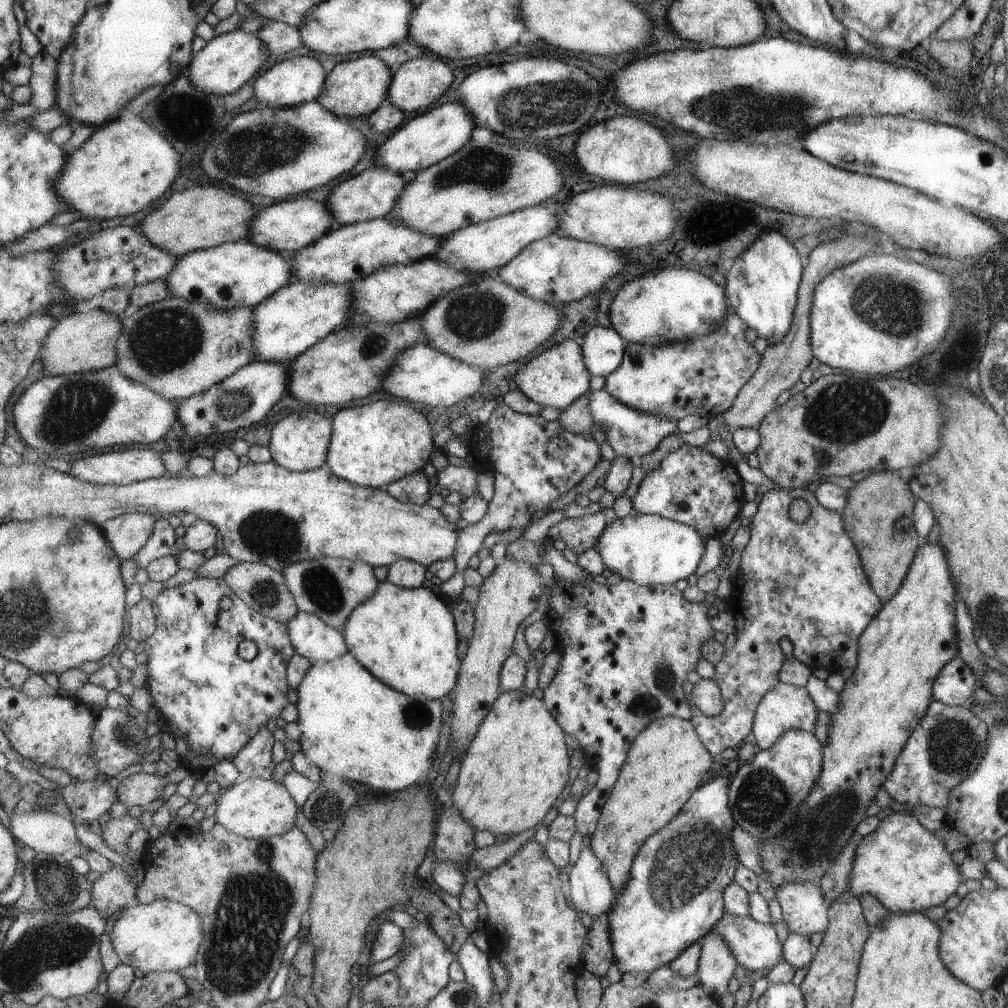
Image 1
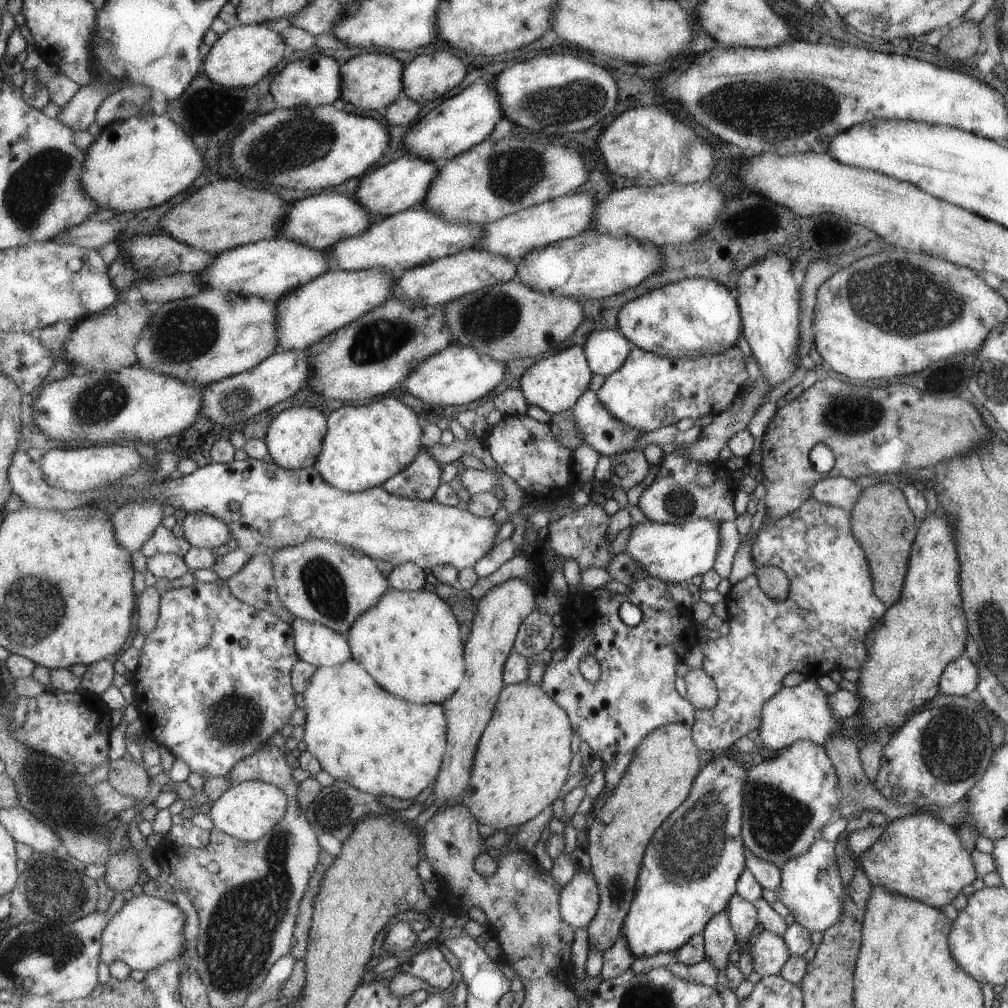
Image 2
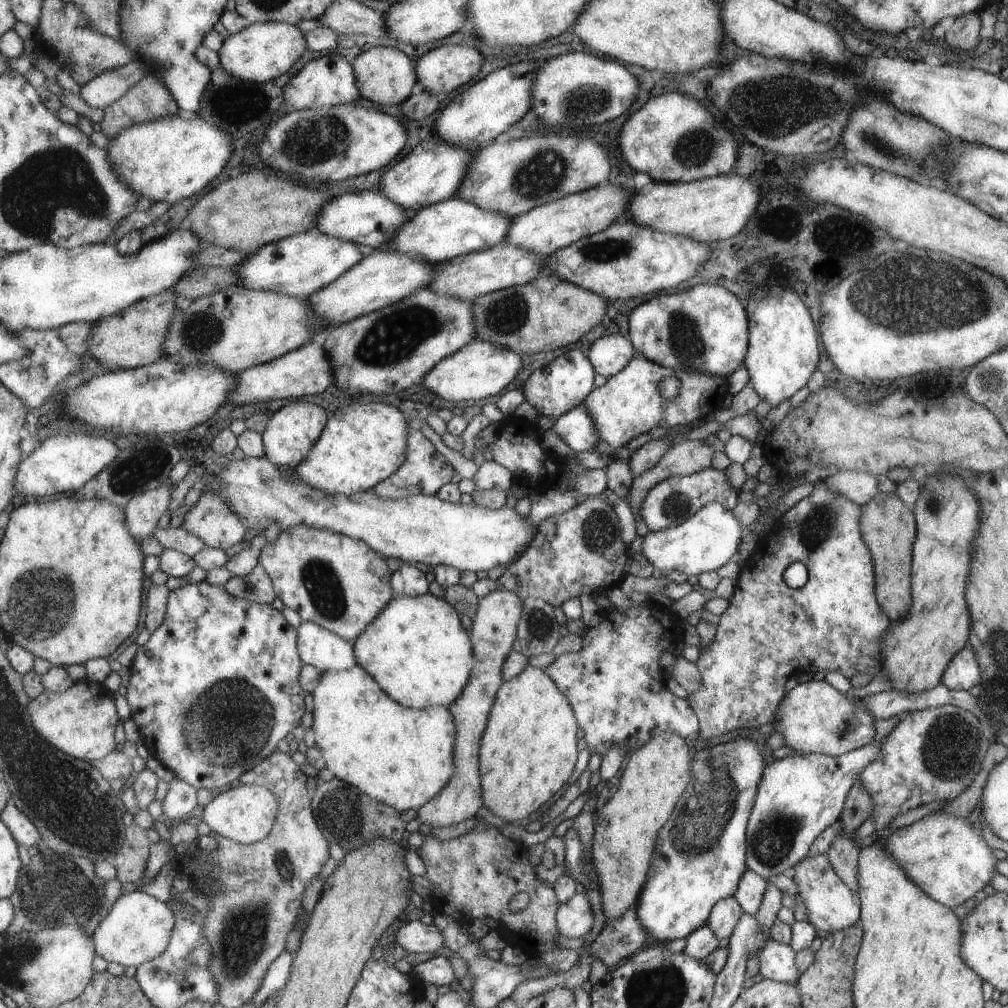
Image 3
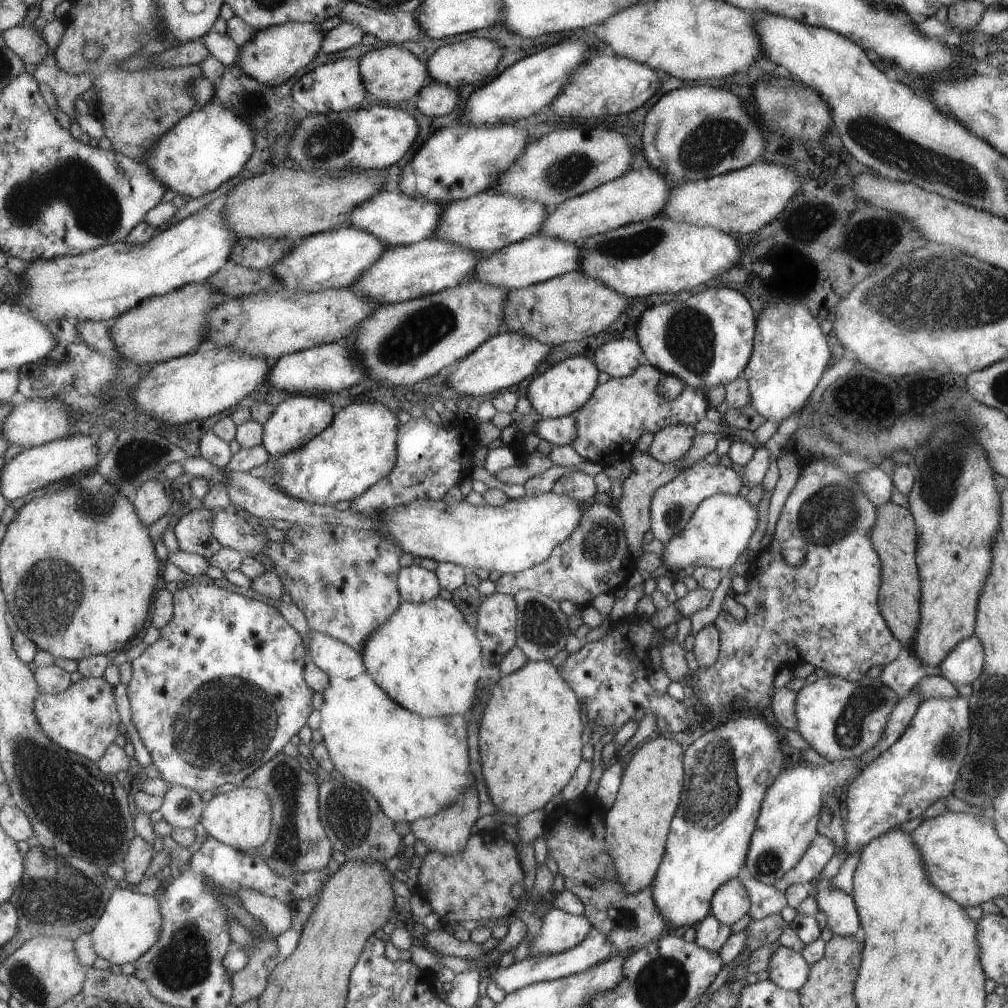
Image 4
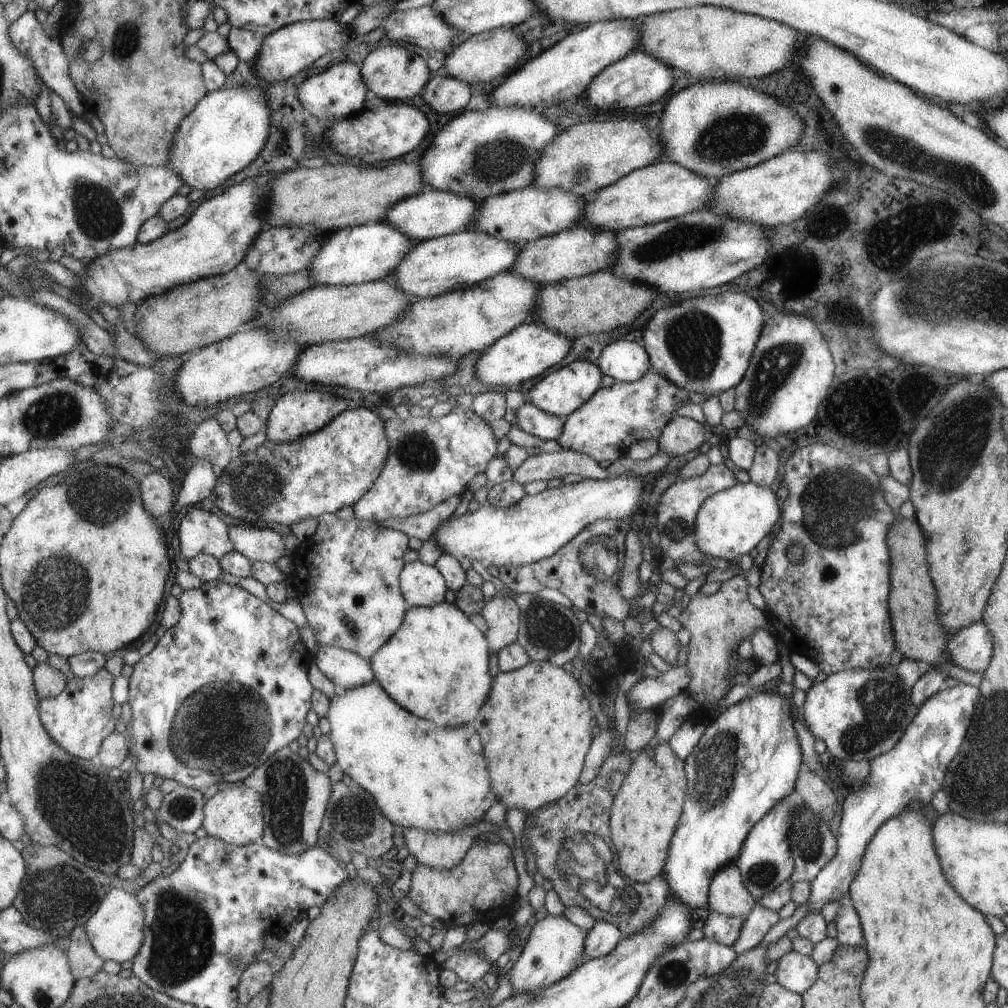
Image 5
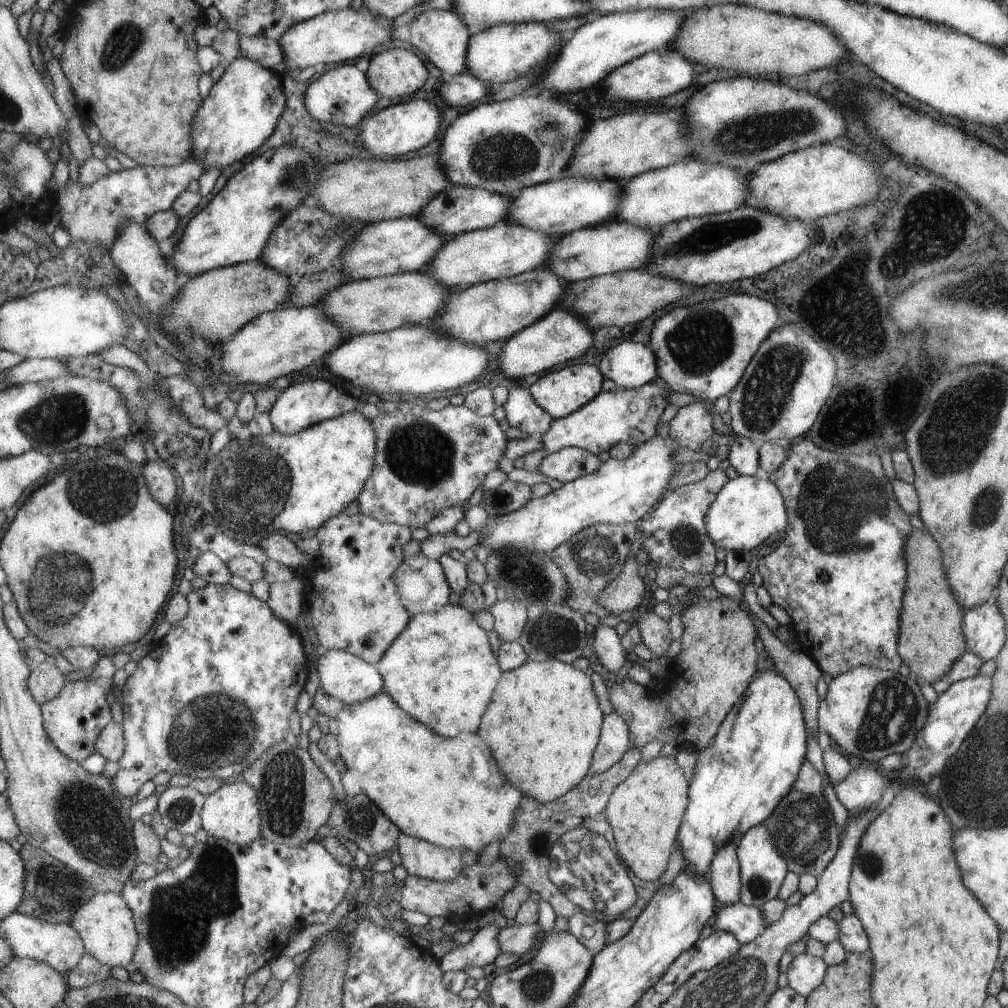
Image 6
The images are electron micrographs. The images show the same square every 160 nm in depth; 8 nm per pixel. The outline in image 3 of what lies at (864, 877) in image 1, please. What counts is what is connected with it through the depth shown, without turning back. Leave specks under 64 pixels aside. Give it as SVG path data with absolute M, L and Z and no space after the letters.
M935 811L907 826L896 828L888 836L884 848L927 896L952 909L972 898L996 873L995 858L987 844L975 836L965 819L951 813Z

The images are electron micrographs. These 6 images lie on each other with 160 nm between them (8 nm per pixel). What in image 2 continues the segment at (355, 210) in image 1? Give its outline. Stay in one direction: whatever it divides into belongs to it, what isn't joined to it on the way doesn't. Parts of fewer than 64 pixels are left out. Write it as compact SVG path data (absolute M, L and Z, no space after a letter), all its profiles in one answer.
M406 154L363 176L354 196L375 217L388 217L423 204L426 194L430 192L430 186L438 178L439 171L441 167L437 166L435 161L426 161Z

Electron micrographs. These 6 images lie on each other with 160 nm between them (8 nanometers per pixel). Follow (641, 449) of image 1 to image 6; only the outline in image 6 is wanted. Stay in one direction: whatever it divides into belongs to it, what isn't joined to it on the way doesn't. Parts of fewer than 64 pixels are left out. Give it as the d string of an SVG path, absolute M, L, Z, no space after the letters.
M509 386L509 398L503 407L510 426L517 427L529 436L543 436L555 420L554 416L535 400L530 388Z

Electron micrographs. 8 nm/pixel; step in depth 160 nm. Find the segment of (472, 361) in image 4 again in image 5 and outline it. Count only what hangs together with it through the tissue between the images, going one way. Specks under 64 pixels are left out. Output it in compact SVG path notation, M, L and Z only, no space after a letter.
M528 320L515 331L503 336L489 347L476 362L476 377L481 384L490 388L517 386L521 382L531 380L535 376L545 374L551 366L561 362L569 354L574 339L563 332L555 332L541 320Z

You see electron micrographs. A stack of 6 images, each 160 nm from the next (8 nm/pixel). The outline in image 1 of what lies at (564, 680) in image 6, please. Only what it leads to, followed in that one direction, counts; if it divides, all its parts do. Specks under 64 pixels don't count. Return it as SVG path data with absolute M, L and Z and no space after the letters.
M525 689L512 690L502 693L495 701L494 707L491 709L487 718L483 721L483 728L479 727L479 736L474 738L474 742L470 744L469 750L466 752L466 757L461 762L460 773L458 774L457 783L453 792L453 806L462 812L466 821L475 827L475 830L487 830L491 834L506 834L507 836L518 835L527 829L532 829L537 826L555 806L555 800L559 797L565 797L565 786L569 782L569 772L571 772L571 758L569 750L567 750L567 736L565 736L566 729L564 729L555 715L550 711L546 705L542 695L535 692L529 692Z

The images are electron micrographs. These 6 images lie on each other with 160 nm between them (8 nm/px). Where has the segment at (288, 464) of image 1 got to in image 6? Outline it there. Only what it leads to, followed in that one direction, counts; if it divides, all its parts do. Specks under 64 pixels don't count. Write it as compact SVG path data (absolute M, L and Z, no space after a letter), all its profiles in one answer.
M313 380L287 387L270 410L269 417L273 428L280 433L292 435L326 419L354 411L359 400L341 388L332 386L327 380Z

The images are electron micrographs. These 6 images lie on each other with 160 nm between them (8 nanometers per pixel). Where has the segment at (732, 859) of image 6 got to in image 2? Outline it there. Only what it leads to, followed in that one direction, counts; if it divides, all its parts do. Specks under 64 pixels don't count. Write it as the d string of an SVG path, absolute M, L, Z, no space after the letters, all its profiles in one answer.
M726 909L711 918L710 922L706 924L705 930L701 933L704 938L705 956L703 959L707 959L714 965L718 972L721 968L725 968L728 963L727 956L736 944Z

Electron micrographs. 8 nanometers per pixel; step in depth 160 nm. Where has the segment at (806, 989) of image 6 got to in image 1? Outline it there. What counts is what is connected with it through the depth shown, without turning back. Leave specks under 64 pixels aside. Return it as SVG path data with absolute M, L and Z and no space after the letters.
M723 908L721 918L710 928L710 931L724 940L724 945L731 951L736 964L741 965L745 972L771 968L782 961L782 945L770 924L753 920L749 915L734 915Z

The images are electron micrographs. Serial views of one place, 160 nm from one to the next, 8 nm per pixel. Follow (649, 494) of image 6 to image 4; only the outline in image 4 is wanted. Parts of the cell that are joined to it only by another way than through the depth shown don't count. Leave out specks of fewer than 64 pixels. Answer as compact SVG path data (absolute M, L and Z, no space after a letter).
M553 491L548 493L543 493L534 497L523 496L518 499L511 499L507 504L503 506L496 507L485 503L485 505L474 506L469 502L466 502L465 499L459 500L456 503L450 505L445 498L441 500L431 500L431 499L419 499L414 500L413 503L404 504L403 506L395 507L389 511L383 511L382 522L384 523L384 528L375 528L379 529L381 532L385 532L389 537L392 537L396 545L404 552L410 552L416 559L433 559L441 563L455 563L456 565L464 566L465 568L469 567L470 569L477 568L488 570L488 572L499 572L501 575L505 573L518 573L527 569L530 569L532 566L539 564L540 562L546 561L549 558L551 552L555 550L555 547L558 547L571 533L574 532L575 528L578 527L578 524L582 522L582 516L585 515L586 506L581 506L578 500L575 500L573 497L559 495Z

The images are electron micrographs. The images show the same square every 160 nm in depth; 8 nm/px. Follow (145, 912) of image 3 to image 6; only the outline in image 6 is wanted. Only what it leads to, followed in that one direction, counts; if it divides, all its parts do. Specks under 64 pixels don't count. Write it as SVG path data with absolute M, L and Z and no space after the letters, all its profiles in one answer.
M116 892L97 893L82 904L69 922L85 941L86 952L111 967L125 967L135 960L140 934L136 927L135 913L126 897Z

